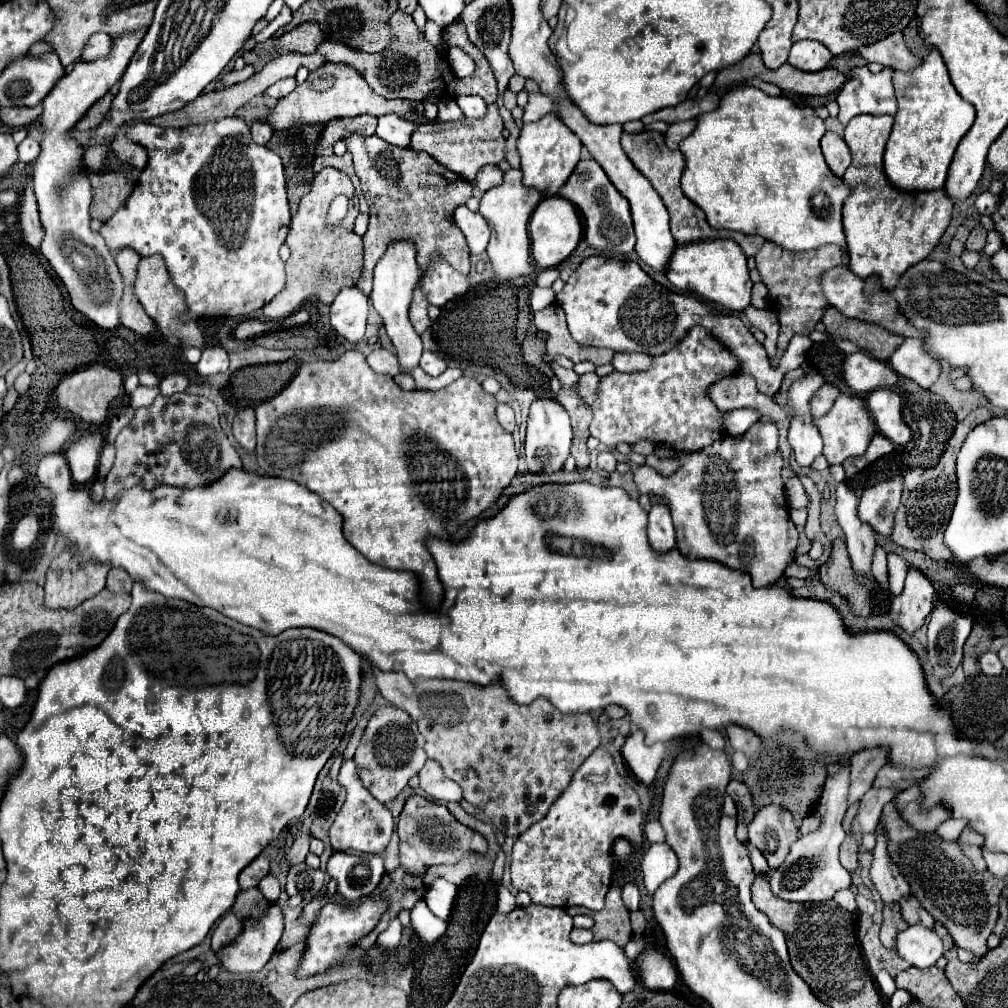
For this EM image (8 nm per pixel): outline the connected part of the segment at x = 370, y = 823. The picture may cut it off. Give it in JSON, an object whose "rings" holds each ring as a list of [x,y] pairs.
{"rings":[[[344,760],[338,772],[338,782],[346,788],[348,796],[346,802],[342,806],[342,810],[338,812],[332,828],[330,828],[330,842],[334,850],[358,850],[358,852],[368,852],[368,854],[378,854],[384,852],[392,832],[378,832],[378,824],[380,828],[386,828],[392,824],[392,816],[388,816],[386,806],[378,804],[378,800],[374,800],[374,796],[362,786],[362,782],[358,780],[356,774],[356,764],[352,760]]]}

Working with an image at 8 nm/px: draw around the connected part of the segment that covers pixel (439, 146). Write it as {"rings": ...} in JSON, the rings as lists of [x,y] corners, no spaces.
{"rings":[[[488,104],[486,116],[482,120],[462,120],[462,122],[426,122],[416,128],[412,134],[410,148],[428,152],[436,162],[448,170],[462,174],[466,180],[474,180],[476,172],[486,164],[498,164],[504,160],[504,136],[502,136],[502,118],[498,104]]]}

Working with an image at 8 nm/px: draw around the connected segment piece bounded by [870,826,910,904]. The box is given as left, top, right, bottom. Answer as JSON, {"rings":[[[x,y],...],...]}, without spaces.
{"rings":[[[882,826],[876,828],[876,848],[874,848],[874,862],[872,862],[872,882],[876,886],[876,890],[880,892],[884,904],[892,904],[892,902],[900,902],[904,896],[908,896],[910,886],[906,882],[906,878],[900,874],[900,868],[890,860],[888,856],[888,848],[886,848],[888,836],[886,830]]]}

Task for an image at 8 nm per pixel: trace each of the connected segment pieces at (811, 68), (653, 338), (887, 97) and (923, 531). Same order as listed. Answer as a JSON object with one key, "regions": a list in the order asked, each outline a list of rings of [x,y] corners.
{"regions":[[[[800,40],[794,42],[790,54],[788,54],[788,62],[804,72],[818,72],[826,66],[830,66],[834,54],[822,46],[820,42],[814,40]]],[[[598,254],[588,256],[568,278],[556,300],[566,312],[568,330],[574,340],[586,346],[610,348],[614,352],[644,352],[650,356],[660,356],[682,340],[692,326],[704,326],[732,354],[736,354],[740,360],[740,374],[752,374],[758,382],[758,390],[766,396],[774,396],[780,390],[784,374],[796,370],[812,346],[808,336],[794,336],[780,360],[780,366],[772,368],[764,346],[750,334],[738,316],[720,314],[694,296],[668,290],[652,280],[638,266],[638,262],[632,260],[616,260]]],[[[866,66],[850,70],[848,80],[838,90],[838,120],[846,126],[858,114],[896,114],[896,94],[892,86],[892,68],[870,72]]],[[[976,408],[972,410],[962,422],[958,422],[958,426],[954,428],[946,450],[940,458],[940,462],[934,468],[914,468],[908,470],[904,474],[904,490],[902,490],[902,502],[898,506],[896,512],[896,524],[894,524],[894,532],[892,532],[892,540],[908,550],[916,550],[916,552],[924,552],[928,558],[932,560],[952,560],[950,558],[950,550],[944,546],[944,530],[946,524],[950,520],[954,502],[956,502],[956,494],[958,494],[958,482],[956,482],[956,454],[962,448],[962,442],[966,440],[968,432],[990,420],[994,414],[986,408]]]]}

